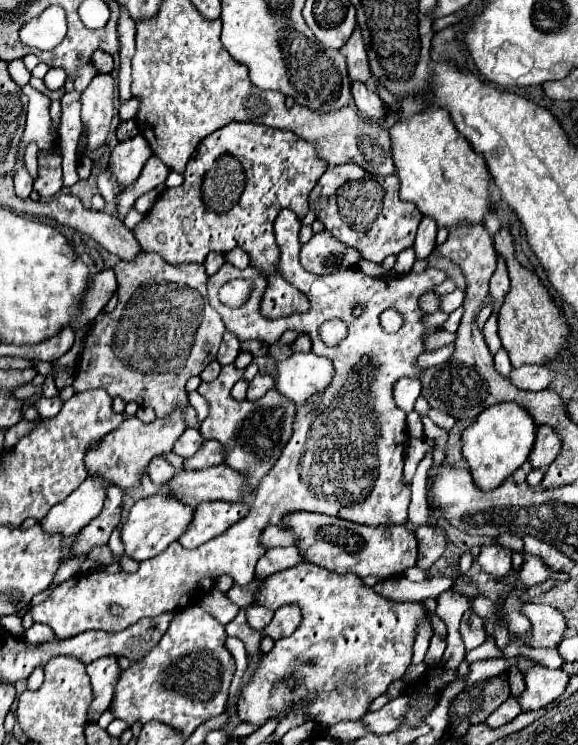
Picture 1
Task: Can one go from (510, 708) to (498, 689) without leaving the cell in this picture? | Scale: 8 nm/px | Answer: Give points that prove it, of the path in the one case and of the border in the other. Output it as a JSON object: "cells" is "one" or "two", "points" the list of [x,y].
{"cells":"two","points":[[484,723],[511,695]]}

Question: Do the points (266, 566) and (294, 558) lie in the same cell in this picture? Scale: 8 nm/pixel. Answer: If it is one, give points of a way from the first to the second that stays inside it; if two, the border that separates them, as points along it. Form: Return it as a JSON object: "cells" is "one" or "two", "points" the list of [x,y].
{"cells":"one","points":[[268,568]]}

